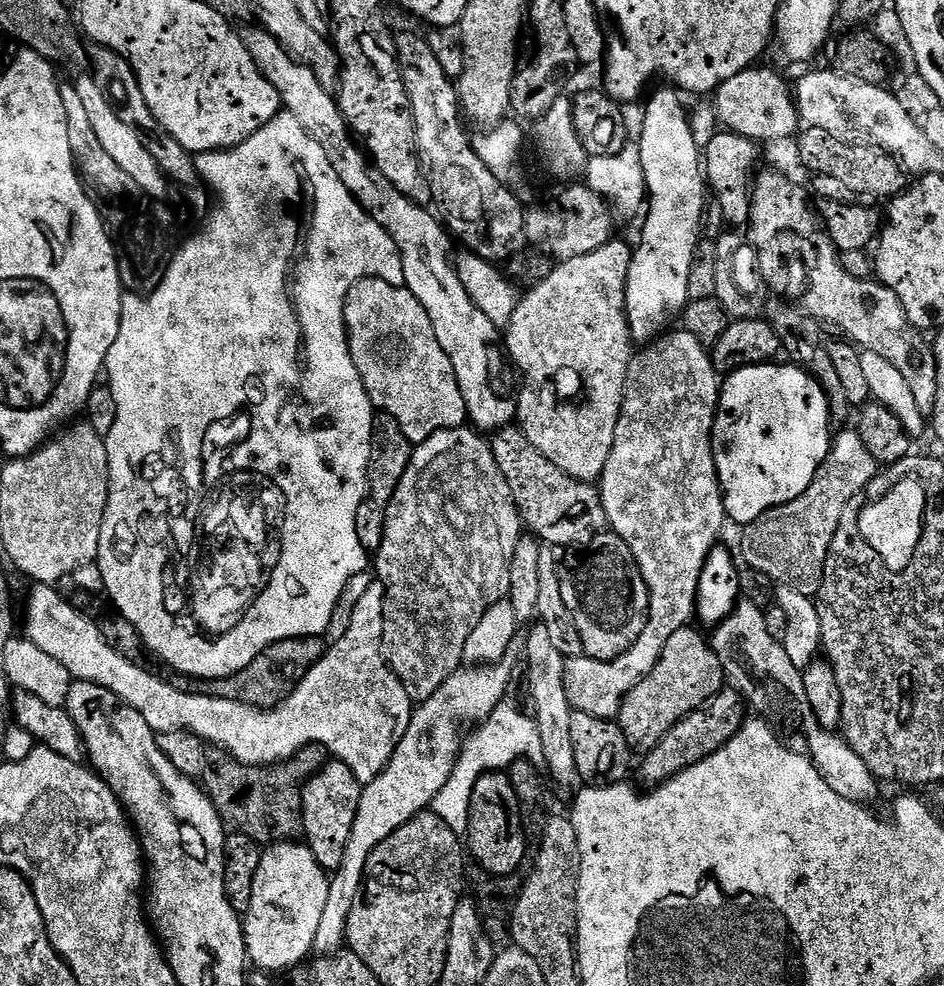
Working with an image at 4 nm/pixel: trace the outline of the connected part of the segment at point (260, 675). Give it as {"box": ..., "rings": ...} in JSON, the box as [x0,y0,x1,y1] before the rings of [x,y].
{"box":[211,636,326,708],"rings":[[[303,636],[302,638],[283,640],[267,648],[265,652],[260,652],[258,658],[254,658],[254,662],[250,662],[250,666],[238,670],[224,680],[211,681],[211,695],[250,704],[253,708],[275,708],[288,696],[284,692],[284,682],[282,682],[284,674],[292,672],[292,668],[296,670],[298,666],[306,666],[308,662],[314,662],[314,658],[321,660],[325,651],[326,640],[324,636]]]}

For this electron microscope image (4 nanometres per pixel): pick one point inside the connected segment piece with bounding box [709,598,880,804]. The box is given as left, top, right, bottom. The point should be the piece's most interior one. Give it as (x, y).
(742, 642)

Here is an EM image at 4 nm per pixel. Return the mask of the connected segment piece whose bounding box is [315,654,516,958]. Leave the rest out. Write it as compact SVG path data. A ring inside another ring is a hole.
M507 654L495 666L461 667L460 671L450 674L450 678L446 678L446 682L442 682L442 686L429 700L421 700L415 705L410 718L410 726L406 730L402 742L398 742L390 762L384 767L382 774L378 774L378 778L363 785L358 802L358 814L354 818L354 830L350 830L350 842L346 842L342 866L336 869L330 880L326 910L322 910L322 919L316 935L315 951L317 953L321 952L325 958L328 958L339 953L345 947L346 922L350 918L350 910L354 906L354 902L360 896L366 862L370 858L370 854L374 854L376 847L382 842L386 842L386 838L390 838L390 834L394 834L394 830L406 826L406 822L413 820L419 812L431 809L433 807L432 799L443 788L449 787L450 774L454 770L456 759L460 757L462 747L460 731L463 730L464 723L475 725L477 722L485 720L507 697L504 695L507 694L508 683L512 680L512 667L516 664L513 656Z

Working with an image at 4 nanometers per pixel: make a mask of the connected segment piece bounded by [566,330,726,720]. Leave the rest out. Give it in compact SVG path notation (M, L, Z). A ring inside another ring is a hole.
M683 330L671 332L661 335L647 346L641 347L628 364L628 373L624 379L624 407L620 409L618 426L614 430L614 442L610 450L610 458L606 458L606 466L602 470L598 481L600 501L606 510L606 518L608 519L607 527L611 531L617 532L626 542L626 546L630 546L650 594L650 610L648 611L646 630L642 630L642 638L638 638L638 642L634 642L634 646L630 646L630 650L626 650L626 654L622 654L617 660L595 660L586 655L568 660L568 665L566 666L566 698L572 703L575 711L582 714L594 714L594 718L602 718L603 720L616 720L619 717L624 695L639 680L646 678L646 674L650 674L650 670L654 670L654 666L658 662L666 642L670 642L670 638L673 637L675 632L689 627L690 621L697 611L699 579L702 577L703 566L706 565L707 556L712 548L716 547L721 539L719 538L720 531L723 530L724 524L726 525L724 493L720 491L720 479L716 473L716 463L712 453L712 427L716 421L716 406L720 403L722 380L712 364L712 358L706 345L698 342L698 338L694 338L694 334L689 332Z

